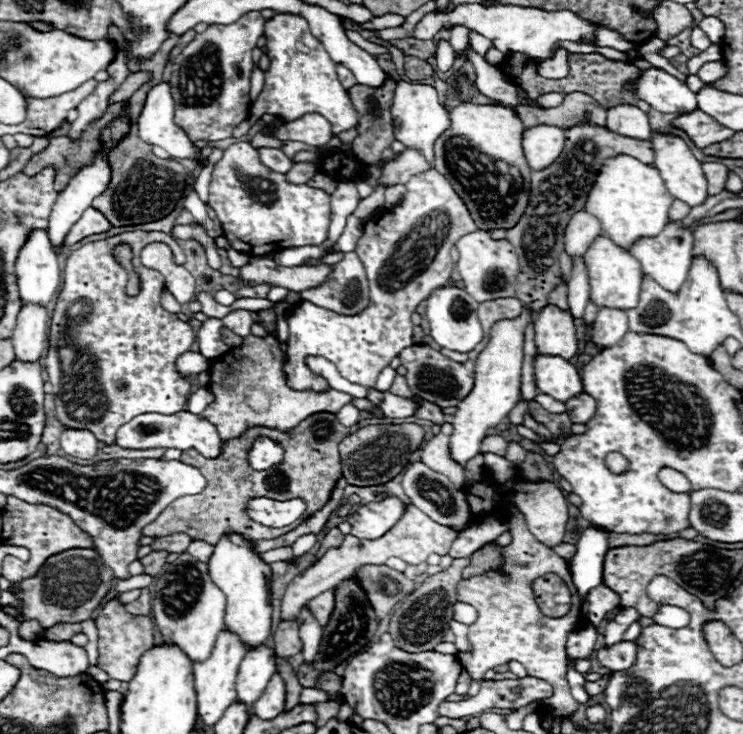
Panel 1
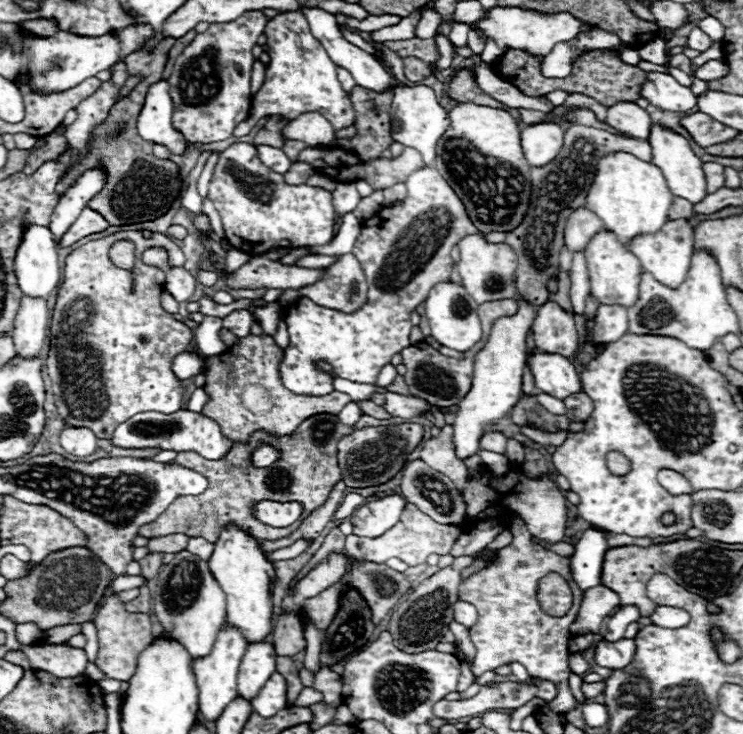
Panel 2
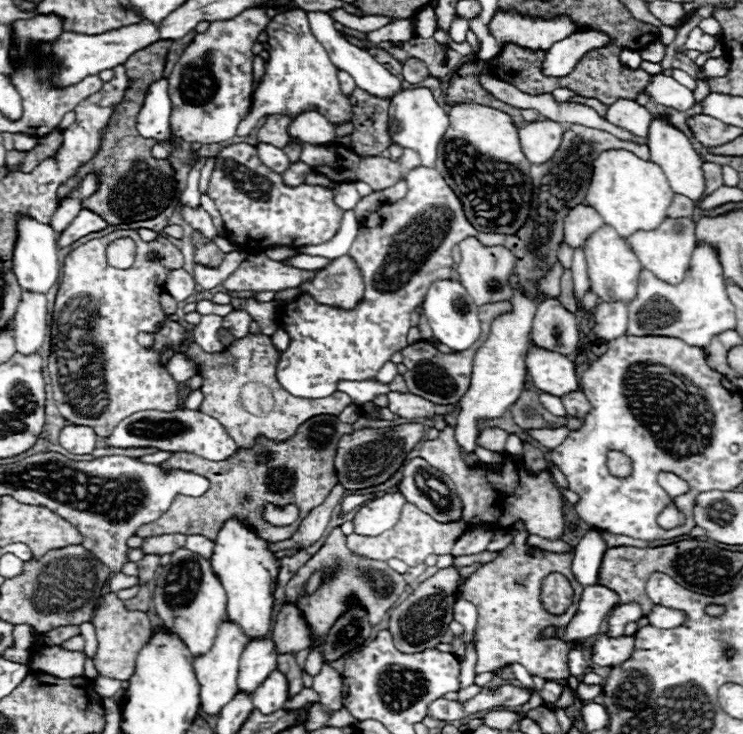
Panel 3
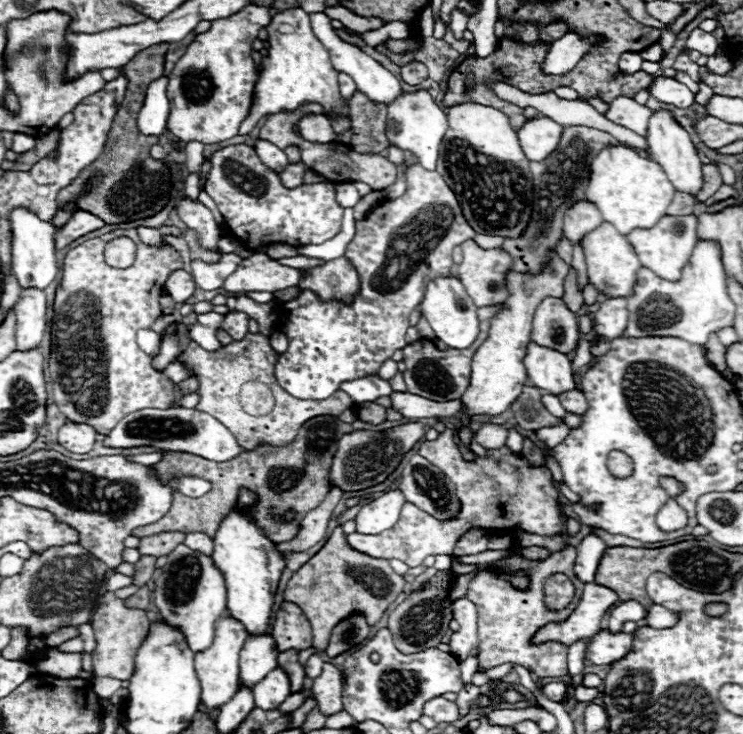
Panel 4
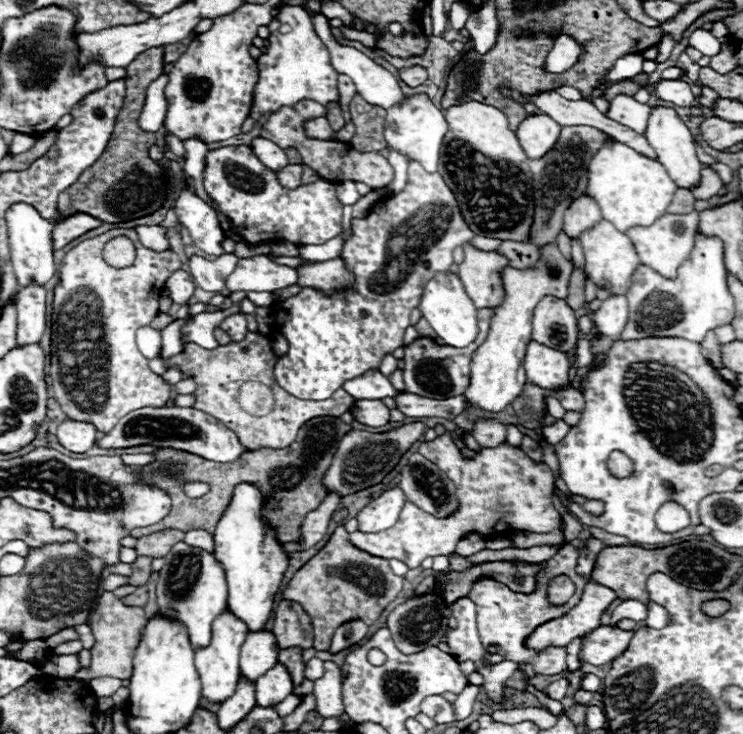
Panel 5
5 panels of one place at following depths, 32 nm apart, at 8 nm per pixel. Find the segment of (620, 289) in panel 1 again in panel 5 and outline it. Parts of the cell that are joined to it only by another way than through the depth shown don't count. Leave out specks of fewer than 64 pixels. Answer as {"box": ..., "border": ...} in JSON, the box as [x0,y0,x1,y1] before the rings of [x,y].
{"box":[580,220,640,294],"border":[[[600,220],[598,224],[594,224],[592,228],[588,228],[586,232],[580,234],[580,242],[584,248],[584,256],[586,256],[588,278],[596,286],[614,286],[612,294],[626,294],[626,290],[630,286],[632,272],[640,264],[640,260],[636,256],[636,248],[630,242],[630,238],[624,232],[618,232],[610,222]]]}

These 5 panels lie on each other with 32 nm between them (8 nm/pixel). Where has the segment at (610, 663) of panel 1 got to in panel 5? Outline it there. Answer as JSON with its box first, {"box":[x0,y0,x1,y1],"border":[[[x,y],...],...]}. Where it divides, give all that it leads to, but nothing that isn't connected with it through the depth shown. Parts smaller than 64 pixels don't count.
{"box":[582,626,632,666],"border":[[[598,626],[590,634],[582,636],[582,664],[594,664],[604,666],[612,662],[622,650],[628,646],[632,638],[632,630],[612,628],[612,626]]]}

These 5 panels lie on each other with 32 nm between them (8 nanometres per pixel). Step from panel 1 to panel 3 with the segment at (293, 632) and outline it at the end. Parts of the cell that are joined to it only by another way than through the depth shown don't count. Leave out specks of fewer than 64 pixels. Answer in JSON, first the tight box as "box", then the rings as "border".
{"box":[272,604,310,654],"border":[[[284,604],[282,610],[276,614],[272,640],[276,644],[278,654],[296,654],[310,646],[310,626],[296,606]]]}

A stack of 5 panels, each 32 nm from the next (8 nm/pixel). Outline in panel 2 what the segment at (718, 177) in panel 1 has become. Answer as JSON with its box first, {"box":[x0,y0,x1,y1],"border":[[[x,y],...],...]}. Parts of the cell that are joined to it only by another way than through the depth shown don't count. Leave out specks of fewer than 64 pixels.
{"box":[704,162,724,194],"border":[[[706,162],[704,164],[704,174],[706,174],[706,194],[718,190],[724,184],[724,166],[716,164],[716,162]]]}

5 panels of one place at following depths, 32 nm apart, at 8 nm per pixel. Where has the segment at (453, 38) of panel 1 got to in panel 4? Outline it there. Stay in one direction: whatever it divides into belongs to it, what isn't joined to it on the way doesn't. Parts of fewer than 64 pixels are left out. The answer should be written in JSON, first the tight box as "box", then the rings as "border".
{"box":[450,8,468,39],"border":[[[454,8],[452,10],[452,20],[450,20],[450,30],[454,32],[456,39],[463,39],[464,31],[467,29],[468,16],[460,10],[460,8]]]}

